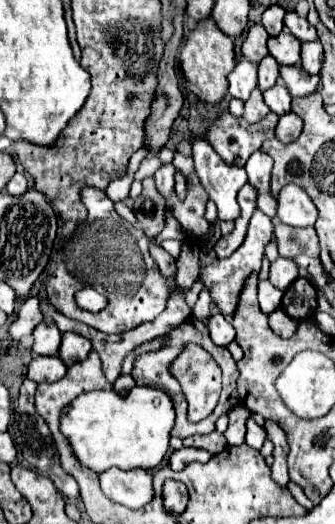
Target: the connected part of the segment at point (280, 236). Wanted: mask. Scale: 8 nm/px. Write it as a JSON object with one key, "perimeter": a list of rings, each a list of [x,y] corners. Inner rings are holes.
{"perimeter":[[[279,223],[275,227],[275,239],[279,245],[279,255],[293,259],[301,253],[309,257],[317,257],[317,233],[313,227],[289,227]]]}

